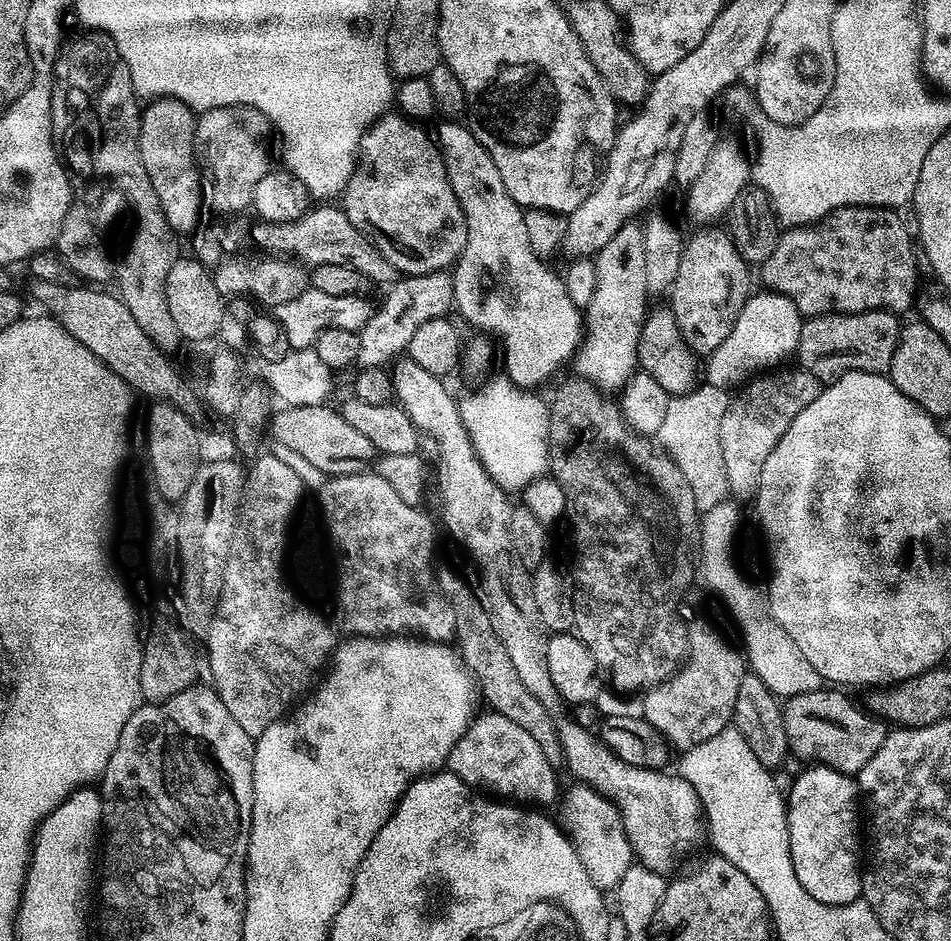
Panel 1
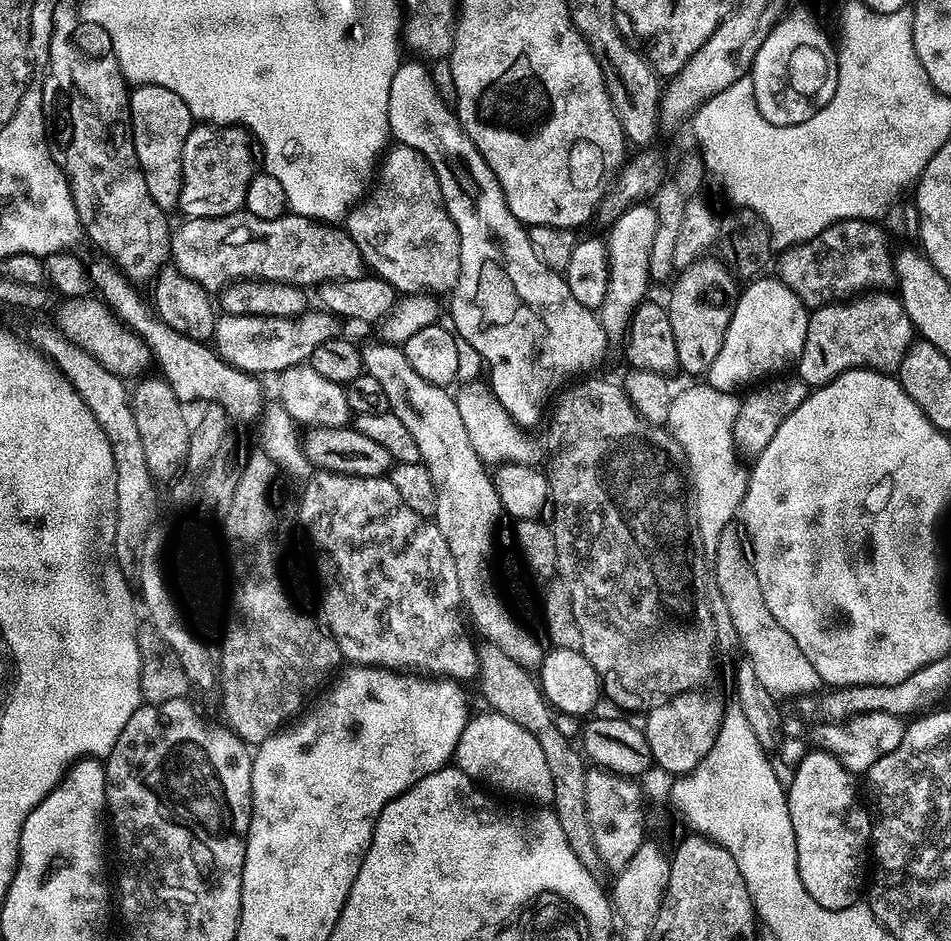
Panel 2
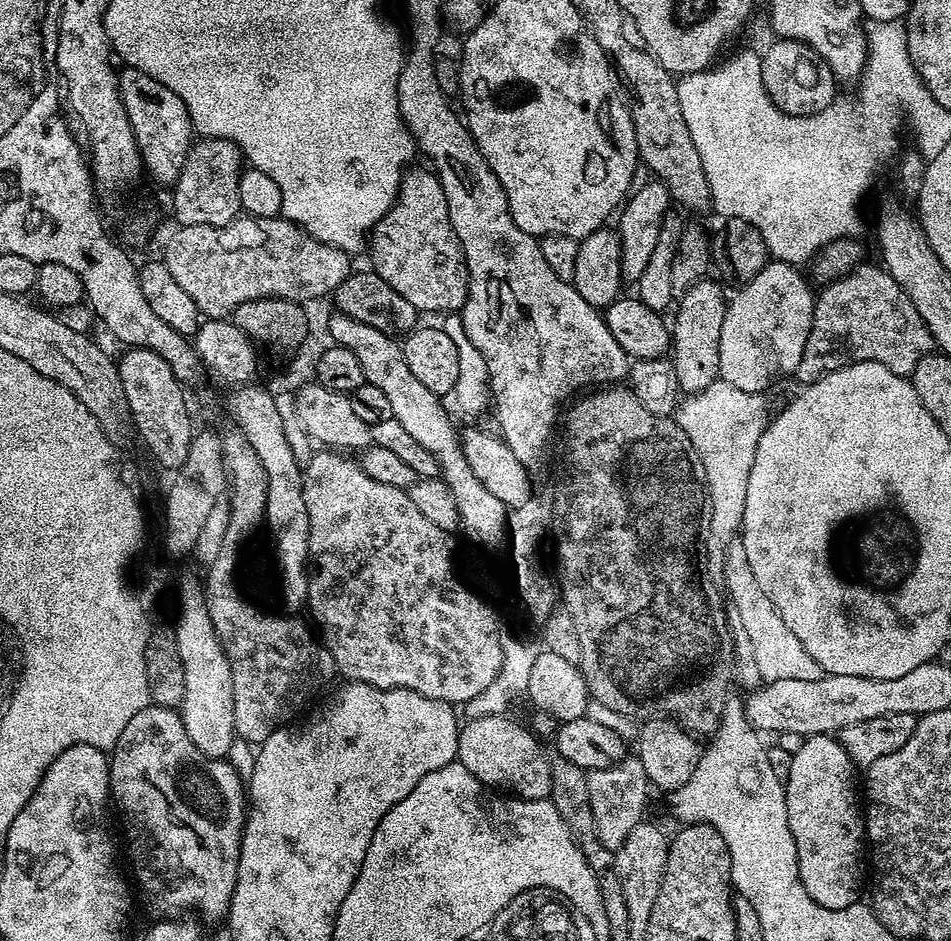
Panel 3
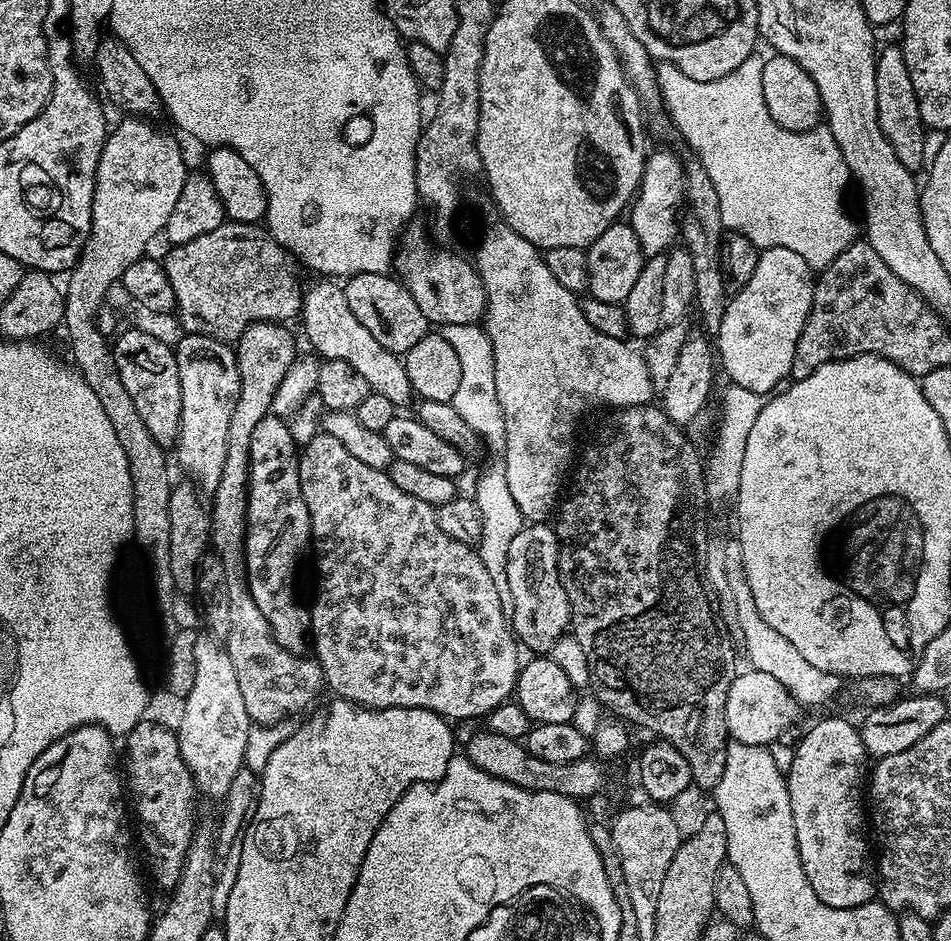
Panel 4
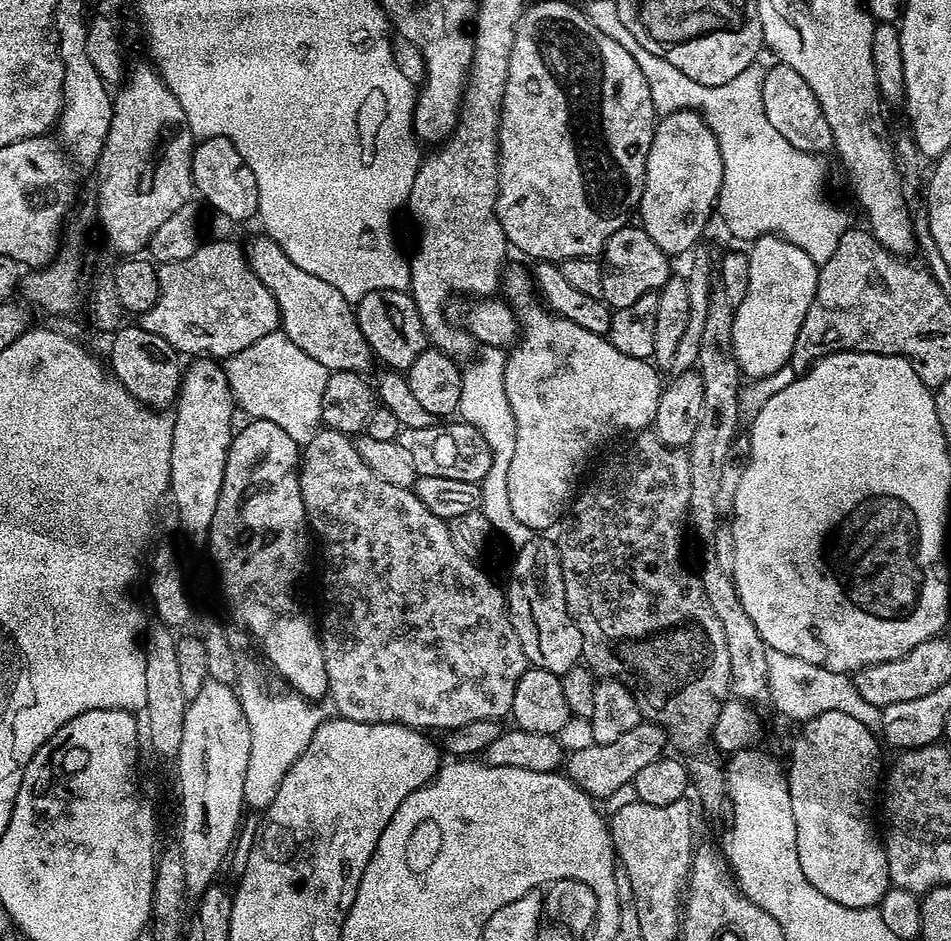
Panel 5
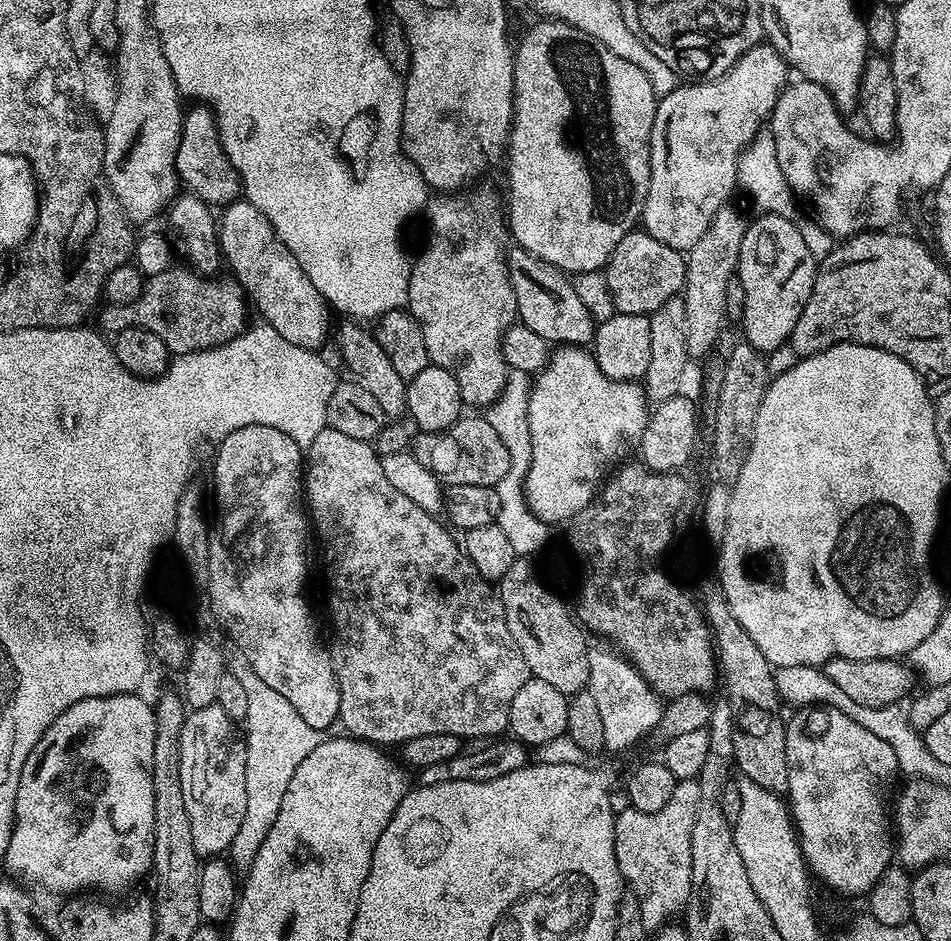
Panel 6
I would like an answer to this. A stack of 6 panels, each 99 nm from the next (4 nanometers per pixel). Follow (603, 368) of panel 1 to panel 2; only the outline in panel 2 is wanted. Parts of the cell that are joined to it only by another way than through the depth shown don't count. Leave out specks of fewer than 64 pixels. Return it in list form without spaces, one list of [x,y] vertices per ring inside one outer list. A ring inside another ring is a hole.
[[[641,202],[627,208],[607,229],[606,245],[608,252],[609,282],[605,300],[598,309],[600,325],[608,335],[609,341],[623,341],[628,331],[628,324],[636,307],[645,303],[650,285],[648,259],[650,246],[654,246],[654,230],[658,227],[658,218],[654,214],[651,203]]]

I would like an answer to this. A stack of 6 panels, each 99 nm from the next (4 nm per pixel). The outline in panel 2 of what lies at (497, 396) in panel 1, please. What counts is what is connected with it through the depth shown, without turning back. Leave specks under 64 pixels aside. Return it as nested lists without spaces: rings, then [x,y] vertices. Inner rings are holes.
[[[482,380],[467,381],[455,391],[456,405],[462,414],[466,432],[470,436],[471,445],[477,450],[480,458],[488,466],[500,466],[505,463],[517,462],[527,465],[535,461],[536,448],[528,433],[516,423],[505,407],[491,392],[491,387]]]

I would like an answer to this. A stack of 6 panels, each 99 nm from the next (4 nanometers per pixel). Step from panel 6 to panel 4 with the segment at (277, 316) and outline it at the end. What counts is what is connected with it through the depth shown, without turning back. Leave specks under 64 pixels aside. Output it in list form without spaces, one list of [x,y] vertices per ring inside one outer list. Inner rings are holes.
[[[324,278],[312,289],[305,291],[302,296],[302,321],[304,332],[317,352],[317,357],[324,360],[341,360],[350,362],[362,378],[366,378],[369,389],[390,398],[397,406],[404,406],[414,400],[414,393],[410,386],[410,378],[406,374],[403,359],[397,353],[386,350],[354,314],[350,314],[350,306],[346,306],[346,294],[339,283]]]

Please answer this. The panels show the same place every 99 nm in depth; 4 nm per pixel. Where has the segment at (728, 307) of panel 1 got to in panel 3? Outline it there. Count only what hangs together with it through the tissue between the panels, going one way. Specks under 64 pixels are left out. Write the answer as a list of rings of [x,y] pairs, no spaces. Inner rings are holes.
[[[705,278],[690,286],[675,305],[676,317],[671,317],[672,347],[670,359],[676,371],[677,389],[684,394],[706,390],[720,374],[720,343],[722,322],[726,318],[726,295],[712,278]]]

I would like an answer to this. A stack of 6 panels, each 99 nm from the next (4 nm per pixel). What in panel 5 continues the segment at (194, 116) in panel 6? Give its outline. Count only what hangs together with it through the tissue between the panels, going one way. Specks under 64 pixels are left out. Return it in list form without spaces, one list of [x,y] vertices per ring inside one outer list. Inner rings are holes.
[[[210,136],[201,139],[192,150],[192,187],[210,207],[216,212],[221,212],[228,220],[248,220],[258,213],[258,182],[254,182],[254,174],[250,166],[234,150],[234,142],[221,136]]]

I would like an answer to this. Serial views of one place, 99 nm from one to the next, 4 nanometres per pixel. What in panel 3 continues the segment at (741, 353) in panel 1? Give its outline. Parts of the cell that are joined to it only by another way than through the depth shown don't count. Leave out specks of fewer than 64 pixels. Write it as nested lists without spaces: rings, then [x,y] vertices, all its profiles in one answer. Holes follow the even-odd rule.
[[[772,260],[749,284],[743,285],[736,297],[727,301],[726,318],[722,322],[720,343],[719,379],[725,380],[744,392],[767,393],[767,388],[783,376],[791,377],[798,362],[802,362],[802,350],[806,350],[806,338],[810,338],[810,326],[814,318],[814,288],[799,267]]]

